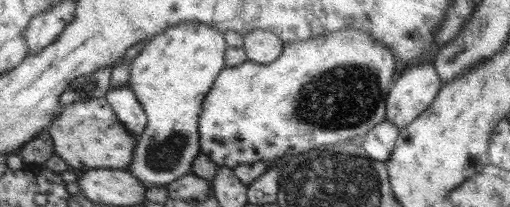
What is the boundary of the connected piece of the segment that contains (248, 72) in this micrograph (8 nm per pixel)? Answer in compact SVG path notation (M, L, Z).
M343 28L338 32L331 32L329 35L322 35L310 40L299 40L296 42L286 42L282 56L274 63L259 64L247 61L239 66L226 67L223 69L211 91L207 93L206 103L203 104L202 119L199 120L199 131L202 134L202 152L207 154L211 161L220 166L234 169L238 165L245 163L269 163L287 155L297 155L303 153L311 147L319 145L333 145L353 139L353 137L364 136L374 125L385 120L386 95L393 85L394 77L399 68L393 55L387 52L381 43L375 43L367 33L359 33L359 29Z

